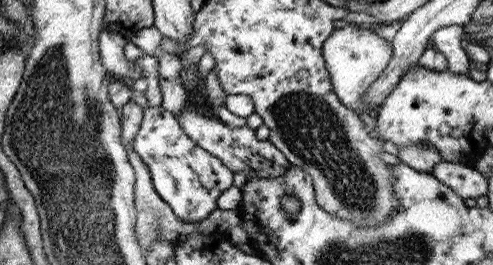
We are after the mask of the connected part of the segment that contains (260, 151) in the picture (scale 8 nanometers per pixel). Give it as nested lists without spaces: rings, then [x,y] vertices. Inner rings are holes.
[[[193,109],[177,114],[175,119],[189,139],[199,148],[203,148],[205,152],[215,156],[232,174],[243,173],[247,179],[280,177],[290,166],[283,154],[273,147],[273,144],[268,140],[257,140],[254,131],[247,126],[232,128],[220,120],[204,117]]]

